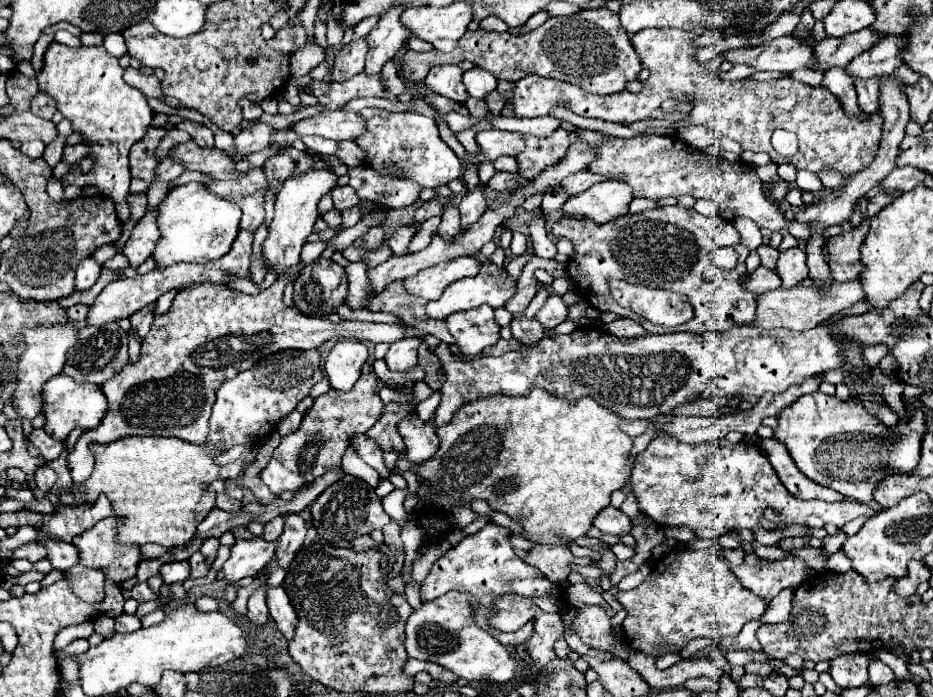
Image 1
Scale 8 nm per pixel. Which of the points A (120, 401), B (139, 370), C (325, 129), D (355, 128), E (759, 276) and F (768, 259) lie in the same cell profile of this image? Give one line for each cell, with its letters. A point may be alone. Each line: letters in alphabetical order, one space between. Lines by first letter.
A B
C D
E
F

